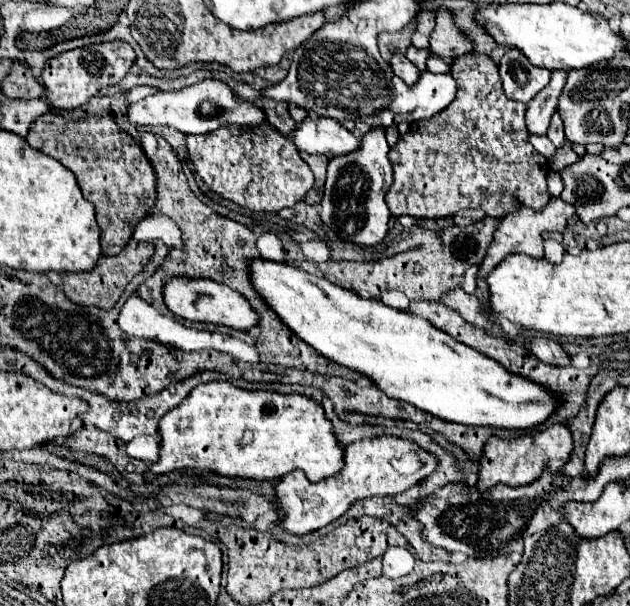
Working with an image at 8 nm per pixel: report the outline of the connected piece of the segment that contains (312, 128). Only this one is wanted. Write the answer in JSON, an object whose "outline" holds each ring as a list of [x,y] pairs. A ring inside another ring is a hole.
{"outline":[[[307,117],[297,125],[297,133],[293,133],[291,139],[299,151],[321,153],[327,157],[345,155],[359,149],[359,139],[351,135],[351,131],[347,131],[339,121],[327,117]]]}

